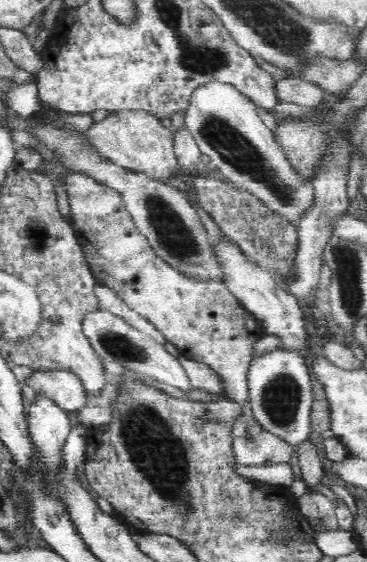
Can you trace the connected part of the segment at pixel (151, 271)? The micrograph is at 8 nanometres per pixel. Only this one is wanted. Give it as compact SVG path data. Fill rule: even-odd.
M69 173L63 179L63 187L69 202L69 221L73 225L75 236L84 262L91 271L96 284L108 286L117 293L137 314L145 316L151 324L165 337L167 346L177 356L193 360L211 368L221 381L225 397L236 403L247 402L247 369L254 356L257 341L268 332L264 324L227 288L223 278L201 278L190 276L179 268L169 265L149 244L148 238L139 232L132 217L125 210L119 193L103 183L97 182L79 173Z

